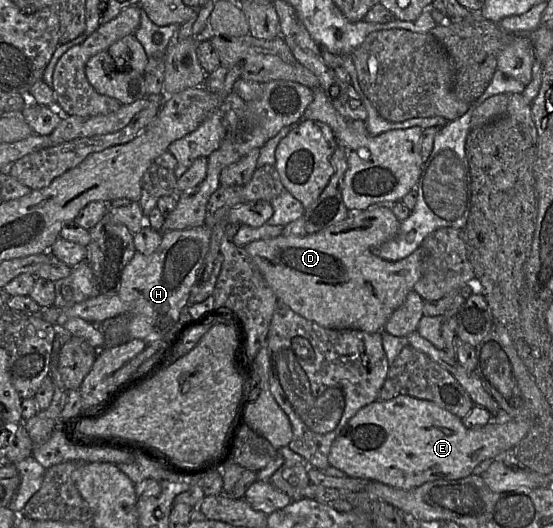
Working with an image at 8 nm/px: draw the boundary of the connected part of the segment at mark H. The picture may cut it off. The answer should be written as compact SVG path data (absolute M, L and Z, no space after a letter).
M204 225L162 233L162 242L152 254L144 255L136 251L122 272L118 292L119 297L130 305L128 340L162 339L180 320L180 313L189 304L192 287L209 246L210 233Z

